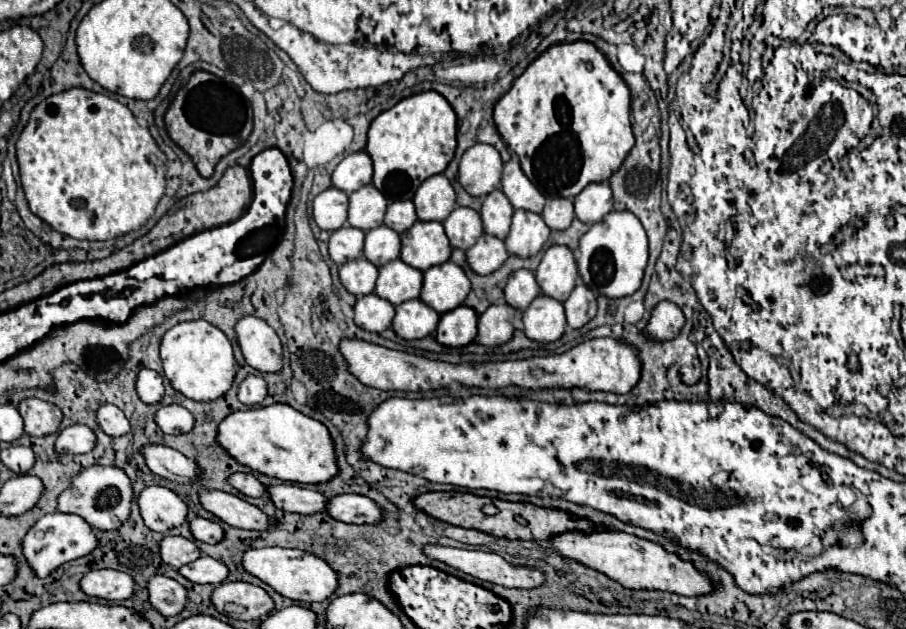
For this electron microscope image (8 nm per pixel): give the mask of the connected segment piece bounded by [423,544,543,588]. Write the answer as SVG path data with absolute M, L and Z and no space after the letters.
M427 544L423 554L431 560L439 560L455 570L463 570L465 574L481 580L493 582L501 586L515 588L535 588L543 584L541 572L529 568L517 568L507 564L499 554L483 552L483 550L461 550L461 548L445 548L437 544Z

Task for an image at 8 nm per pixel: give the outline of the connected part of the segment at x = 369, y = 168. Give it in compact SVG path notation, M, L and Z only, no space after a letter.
M355 152L343 158L331 174L333 186L351 194L361 186L367 186L373 178L373 164L367 152Z

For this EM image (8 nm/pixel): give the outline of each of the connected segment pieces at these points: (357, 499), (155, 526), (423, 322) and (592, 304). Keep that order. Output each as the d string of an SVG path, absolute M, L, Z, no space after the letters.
M339 494L327 500L325 512L345 524L373 524L381 520L381 510L377 504L359 494Z
M147 486L137 498L141 518L153 532L167 532L181 526L187 516L185 502L163 486Z
M407 300L395 308L391 328L403 340L419 340L435 332L439 314L421 300Z
M577 284L575 290L571 292L569 300L563 304L565 306L565 318L571 328L581 328L585 326L597 312L597 300L595 294L585 286Z

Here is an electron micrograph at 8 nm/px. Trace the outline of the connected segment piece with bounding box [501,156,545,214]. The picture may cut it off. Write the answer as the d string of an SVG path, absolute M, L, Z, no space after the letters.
M515 156L503 166L501 192L509 198L509 202L515 210L527 210L527 212L541 214L541 210L545 206L543 194L523 174L519 160Z

